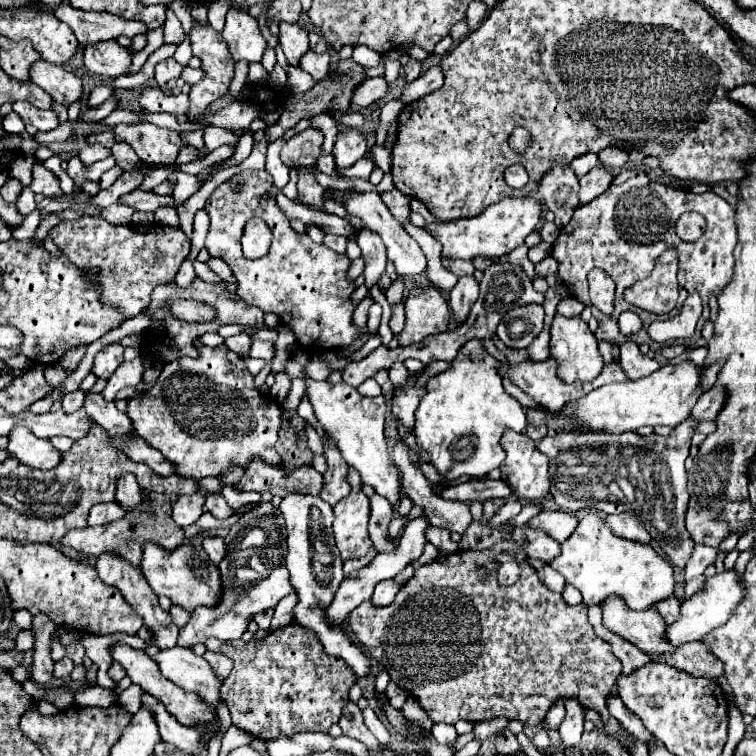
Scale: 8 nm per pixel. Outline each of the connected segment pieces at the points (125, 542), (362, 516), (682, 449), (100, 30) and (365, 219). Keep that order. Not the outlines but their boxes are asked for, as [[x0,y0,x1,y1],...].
[[60,492,184,570],[332,468,373,562],[536,388,724,568],[52,4,146,48],[330,188,426,276]]

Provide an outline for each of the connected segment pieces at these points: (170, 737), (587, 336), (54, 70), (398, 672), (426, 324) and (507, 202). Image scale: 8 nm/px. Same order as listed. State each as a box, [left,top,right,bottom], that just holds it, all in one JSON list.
[[142,692,200,754],[550,316,604,384],[32,60,84,108],[348,542,630,750],[398,286,452,346],[426,196,542,260]]

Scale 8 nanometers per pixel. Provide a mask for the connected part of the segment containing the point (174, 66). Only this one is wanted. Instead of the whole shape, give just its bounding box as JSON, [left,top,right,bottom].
[155,57,182,94]

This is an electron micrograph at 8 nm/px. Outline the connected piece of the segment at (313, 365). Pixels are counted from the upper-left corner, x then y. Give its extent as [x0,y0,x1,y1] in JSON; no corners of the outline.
[304,360,331,380]

